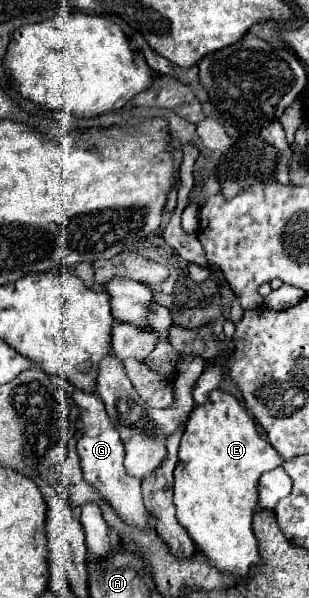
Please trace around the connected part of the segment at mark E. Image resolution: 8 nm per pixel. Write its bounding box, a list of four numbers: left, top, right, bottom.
[174,389,282,577]

